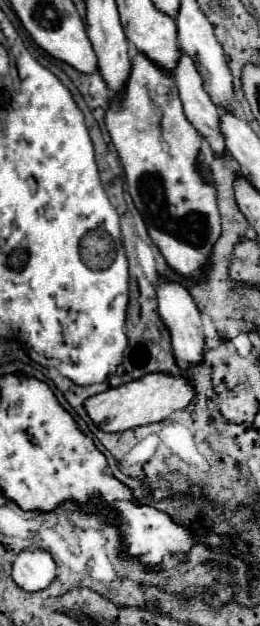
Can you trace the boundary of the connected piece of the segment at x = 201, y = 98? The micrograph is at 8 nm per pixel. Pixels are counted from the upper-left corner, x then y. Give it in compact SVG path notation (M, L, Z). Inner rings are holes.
M183 54L173 74L175 74L179 98L183 102L187 120L195 126L195 130L209 144L209 148L217 156L223 156L225 154L225 136L219 128L221 110L207 96L193 60Z

